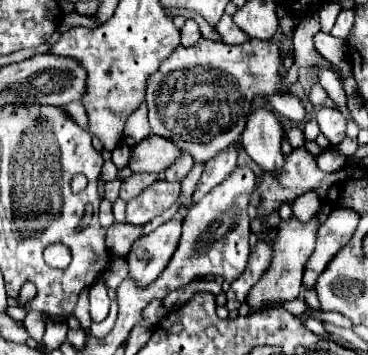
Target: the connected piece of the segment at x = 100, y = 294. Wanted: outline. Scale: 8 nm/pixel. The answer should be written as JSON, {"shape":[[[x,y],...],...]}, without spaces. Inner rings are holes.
{"shape":[[[98,280],[90,288],[90,316],[92,316],[92,322],[102,322],[108,316],[108,306],[110,306],[108,288],[102,280]]]}

